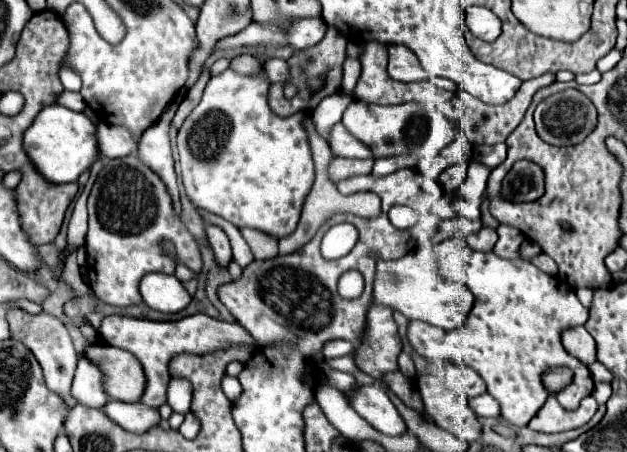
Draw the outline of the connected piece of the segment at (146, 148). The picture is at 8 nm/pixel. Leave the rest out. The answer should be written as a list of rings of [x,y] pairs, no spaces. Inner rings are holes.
[[[181,87],[177,97],[167,105],[167,109],[161,113],[161,119],[151,125],[139,143],[139,159],[143,159],[143,163],[147,163],[167,185],[171,197],[173,197],[173,207],[179,213],[179,197],[177,197],[177,179],[175,179],[175,171],[173,171],[173,157],[171,157],[171,147],[169,147],[169,123],[175,115],[175,109],[183,97],[185,89]]]

